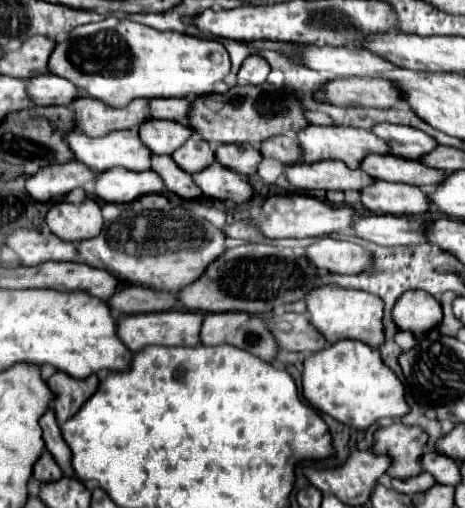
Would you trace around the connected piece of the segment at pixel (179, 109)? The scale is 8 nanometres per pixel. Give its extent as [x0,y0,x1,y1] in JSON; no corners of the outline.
[151,99,191,121]

